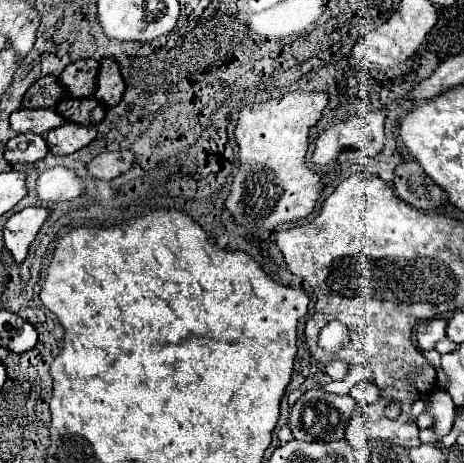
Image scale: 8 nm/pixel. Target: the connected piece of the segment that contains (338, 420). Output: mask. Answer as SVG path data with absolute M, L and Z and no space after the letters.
M310 389L292 405L288 425L294 437L300 441L340 441L344 439L344 429L354 407L356 407L356 401L350 395L332 397L322 389Z

